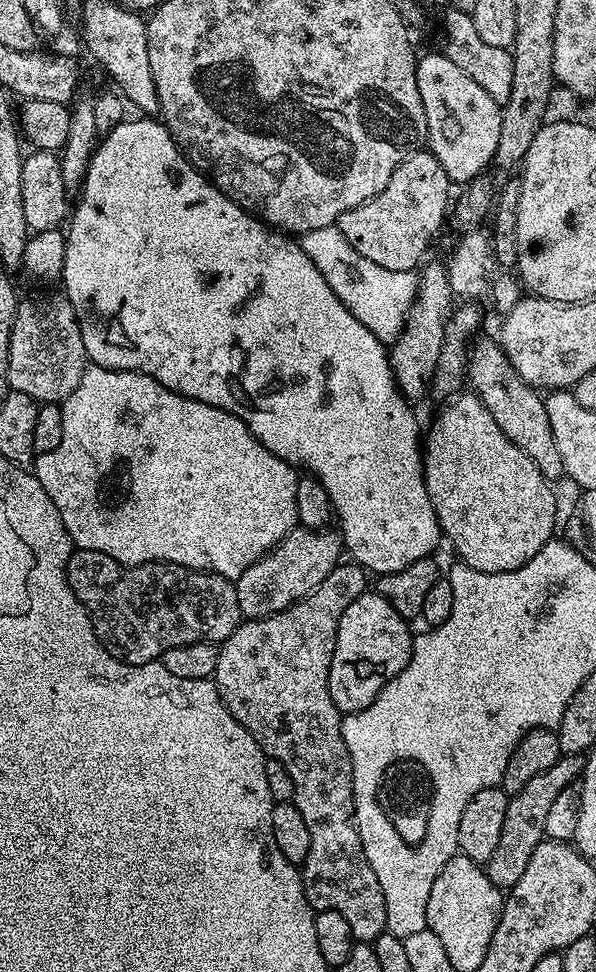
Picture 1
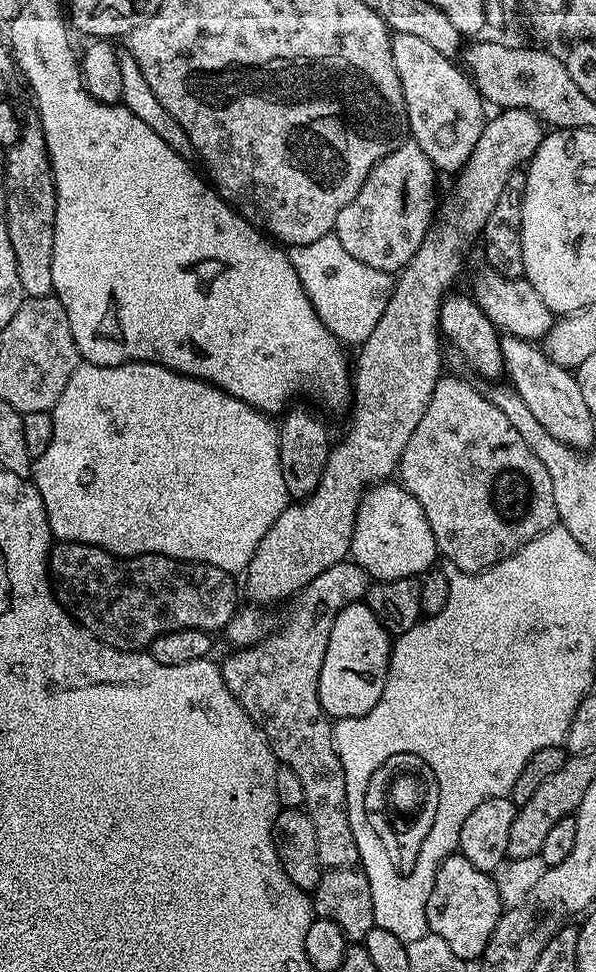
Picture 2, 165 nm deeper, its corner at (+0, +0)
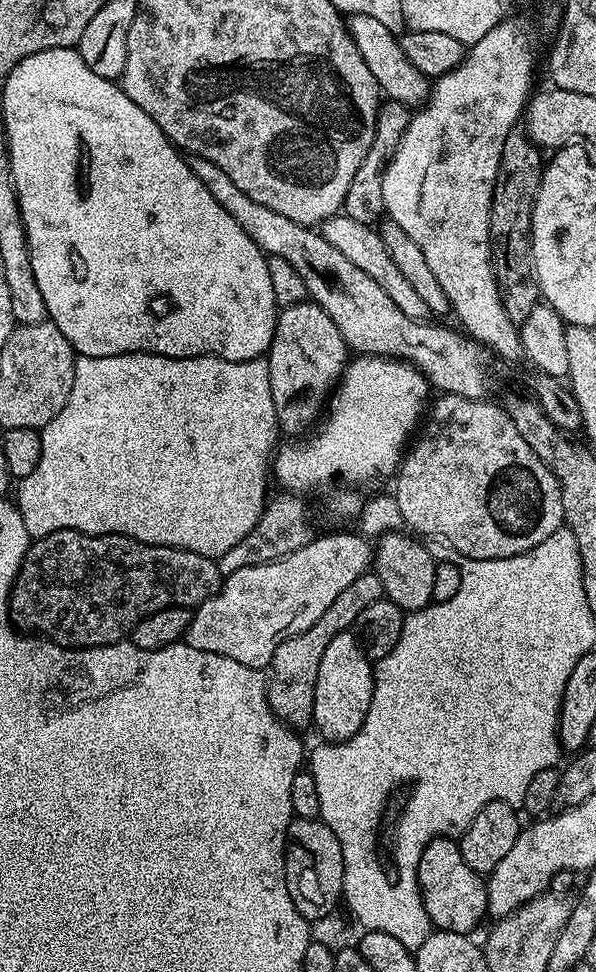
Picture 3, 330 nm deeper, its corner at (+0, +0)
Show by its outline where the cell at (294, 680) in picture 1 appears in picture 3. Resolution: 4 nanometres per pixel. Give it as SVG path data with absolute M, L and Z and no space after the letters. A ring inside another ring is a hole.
M375 571L363 572L358 578L354 578L354 582L350 582L350 586L346 586L346 590L342 590L342 594L338 594L338 598L334 598L334 603L326 609L326 614L322 614L322 618L318 618L318 622L314 622L314 626L310 626L310 630L302 630L302 634L294 634L294 638L286 638L286 642L282 642L282 646L278 646L278 650L274 650L270 675L266 680L268 705L272 707L272 713L289 728L301 730L300 728L309 727L312 724L314 686L318 682L318 666L322 663L322 654L325 652L326 646L330 646L330 641L338 638L338 634L349 631L355 625L358 614L362 614L362 610L366 610L366 606L370 606L370 602L378 602L383 596L384 587L380 579L376 577Z

